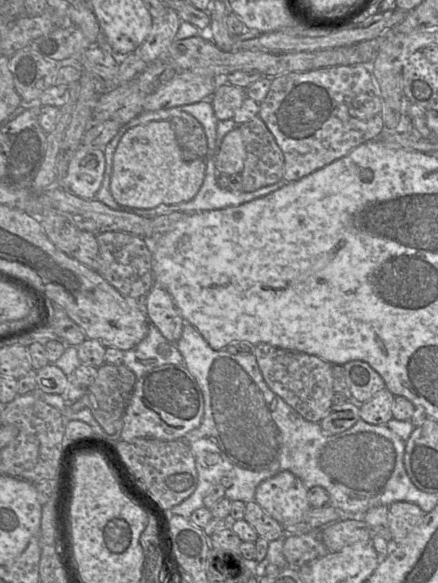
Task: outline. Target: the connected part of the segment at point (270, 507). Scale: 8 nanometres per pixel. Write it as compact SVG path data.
M282 471L262 481L254 501L281 525L298 522L309 510L308 489L290 471Z

